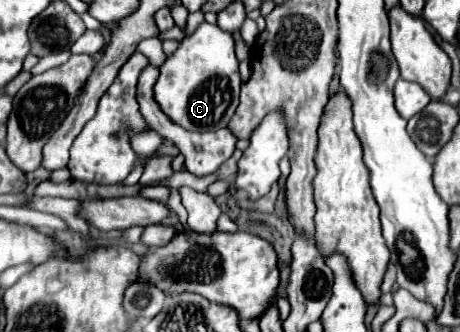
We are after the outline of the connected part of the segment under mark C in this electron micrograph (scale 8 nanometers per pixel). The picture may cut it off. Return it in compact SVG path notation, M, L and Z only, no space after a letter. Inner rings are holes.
M202 23L190 37L180 41L174 55L160 67L154 99L160 109L188 131L214 131L228 125L240 103L240 73L234 53L234 37L218 25Z

